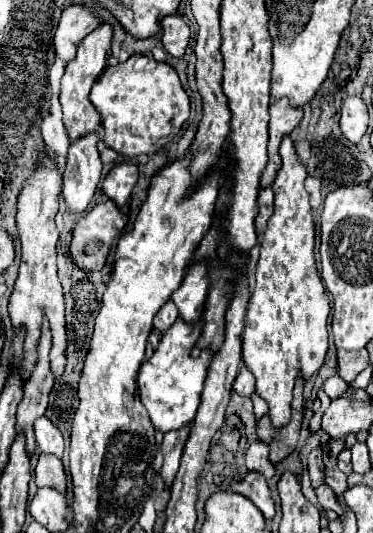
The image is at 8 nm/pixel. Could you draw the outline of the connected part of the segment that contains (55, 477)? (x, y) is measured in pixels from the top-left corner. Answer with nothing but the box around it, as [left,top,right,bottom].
[35,454,65,494]

